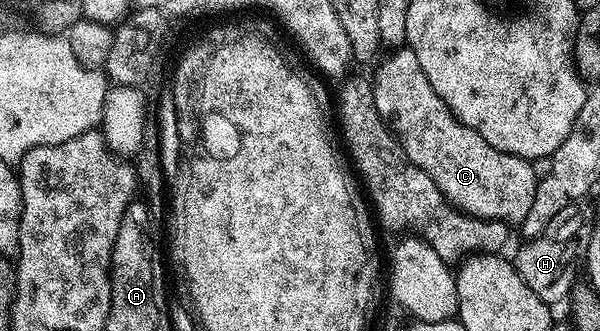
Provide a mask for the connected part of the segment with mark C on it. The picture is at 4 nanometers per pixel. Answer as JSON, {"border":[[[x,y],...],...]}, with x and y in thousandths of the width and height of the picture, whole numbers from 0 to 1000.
{"border":[[[678,142],[653,151],[650,172],[628,208],[628,224],[620,224],[622,296],[632,347],[642,363],[657,414],[668,432],[668,450],[732,565],[732,577],[748,604],[757,631],[767,631],[772,644],[782,644],[788,656],[800,656],[805,668],[838,668],[843,674],[867,674],[875,665],[878,637],[885,637],[885,610],[892,604],[892,577],[898,544],[897,514],[890,489],[875,483],[873,474],[860,474],[850,462],[832,456],[805,420],[785,384],[778,384],[757,347],[725,287],[725,263],[712,242],[712,224],[705,218],[705,199],[692,169],[692,154]]]}

